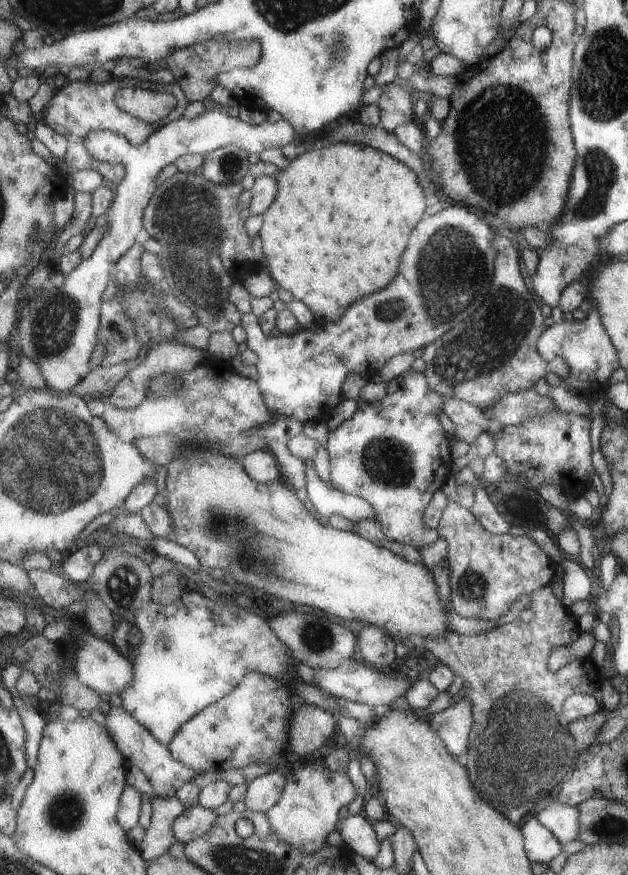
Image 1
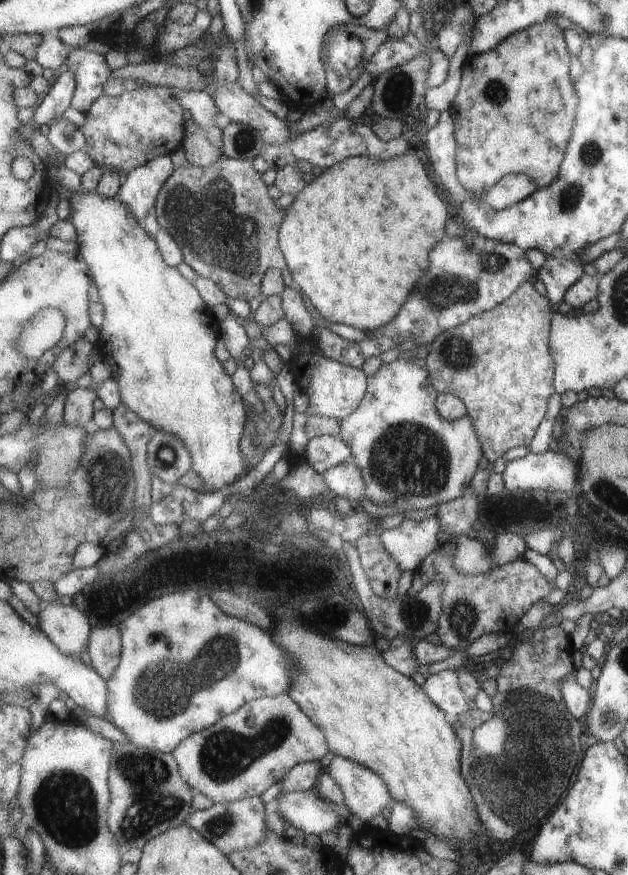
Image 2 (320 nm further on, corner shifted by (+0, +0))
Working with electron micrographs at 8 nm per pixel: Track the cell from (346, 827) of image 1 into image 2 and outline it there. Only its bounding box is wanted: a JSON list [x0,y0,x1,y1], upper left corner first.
[277,789,343,837]

